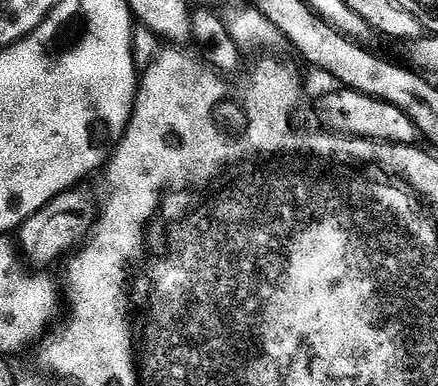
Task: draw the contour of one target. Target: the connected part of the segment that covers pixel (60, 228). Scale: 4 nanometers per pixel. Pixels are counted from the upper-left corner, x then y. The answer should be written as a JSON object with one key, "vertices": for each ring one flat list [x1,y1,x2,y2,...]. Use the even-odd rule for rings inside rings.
{"vertices":[[82,190,61,192,48,206,36,210,32,218,22,223,17,229,16,244,24,257,25,263,34,270,50,270,54,263,63,256,69,257,91,235,96,223,96,204,89,200]]}

